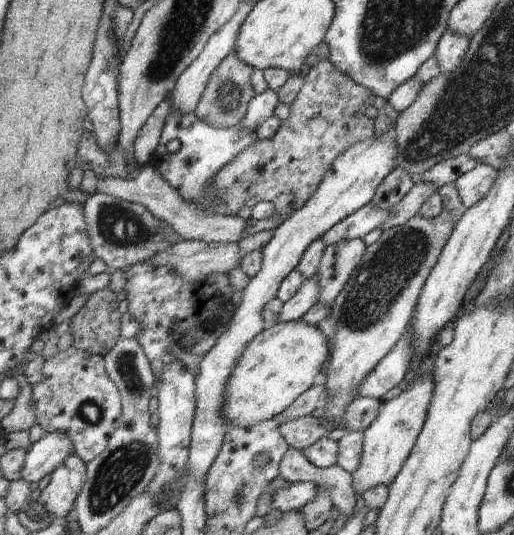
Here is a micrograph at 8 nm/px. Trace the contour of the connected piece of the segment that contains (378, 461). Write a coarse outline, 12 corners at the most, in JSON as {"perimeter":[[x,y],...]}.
{"perimeter":[[433,377],[385,401],[351,474],[362,496],[395,479],[426,420]]}

